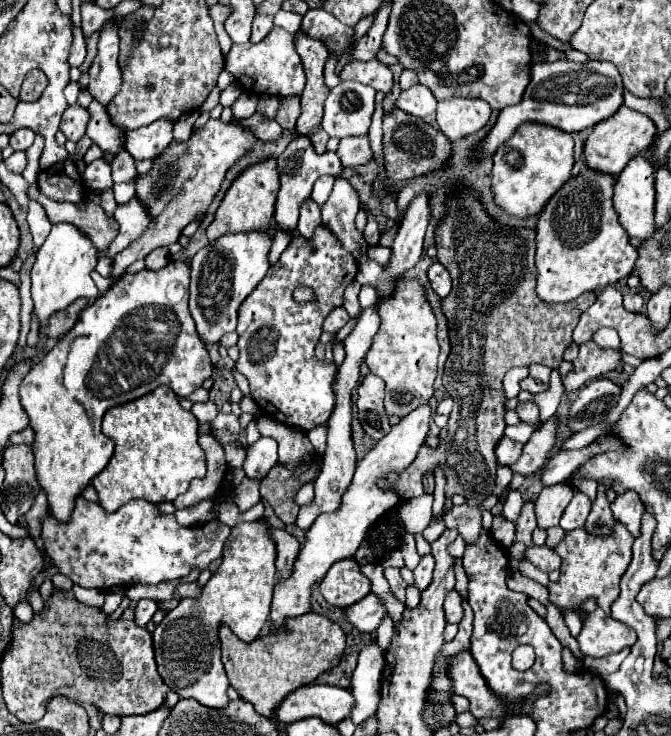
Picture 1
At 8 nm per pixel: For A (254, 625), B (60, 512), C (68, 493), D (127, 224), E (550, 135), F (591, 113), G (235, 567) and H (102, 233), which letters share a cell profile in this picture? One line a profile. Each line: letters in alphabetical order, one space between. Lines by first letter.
A G
B C
D
E
F
H

